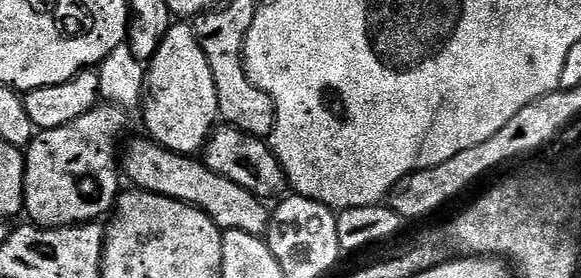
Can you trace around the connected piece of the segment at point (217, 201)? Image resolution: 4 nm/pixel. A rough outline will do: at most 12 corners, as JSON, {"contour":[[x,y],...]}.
{"contour":[[151,138],[122,156],[141,192],[263,237],[270,208],[238,182]]}

